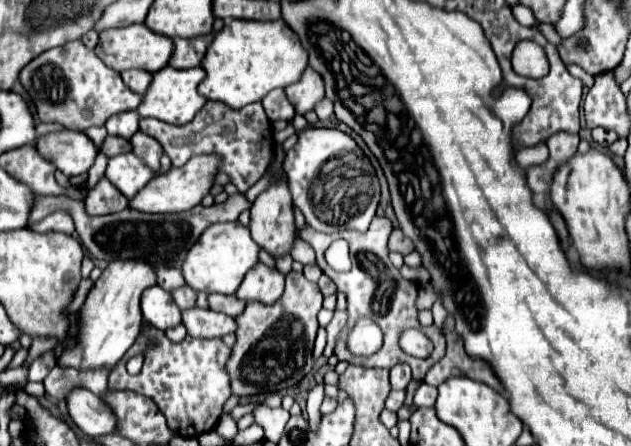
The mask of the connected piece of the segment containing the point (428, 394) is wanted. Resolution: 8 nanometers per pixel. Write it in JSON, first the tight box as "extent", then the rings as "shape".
{"extent":[413,383,437,407],"shape":[[[423,383],[417,389],[415,397],[413,397],[413,401],[415,401],[417,407],[433,407],[435,405],[435,399],[437,399],[437,387],[427,385],[427,383]]]}

